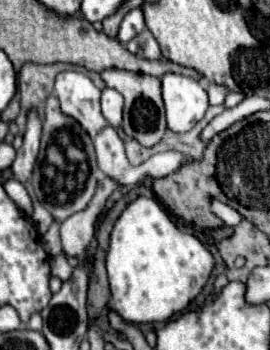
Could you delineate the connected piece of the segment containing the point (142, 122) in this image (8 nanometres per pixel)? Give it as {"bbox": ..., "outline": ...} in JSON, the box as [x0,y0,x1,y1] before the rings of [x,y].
{"bbox":[100,69,166,147],"outline":[[[106,69],[100,73],[104,83],[124,97],[124,119],[122,119],[122,131],[130,137],[136,139],[144,147],[154,147],[162,141],[166,133],[166,117],[164,117],[164,103],[162,103],[162,93],[160,93],[160,79],[142,75],[142,73],[130,73],[130,71],[120,71],[120,69]]]}

